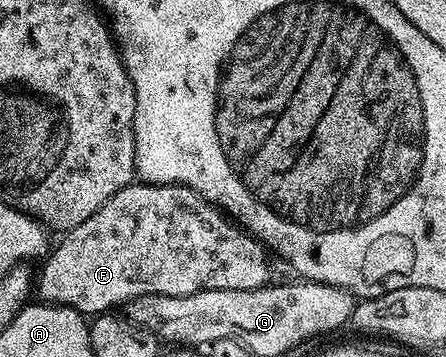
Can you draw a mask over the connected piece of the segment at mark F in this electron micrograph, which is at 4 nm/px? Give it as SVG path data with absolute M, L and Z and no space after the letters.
M135 181L126 186L112 200L108 200L84 224L76 224L76 228L65 231L57 239L56 245L51 249L48 255L48 263L42 271L36 274L36 294L39 294L43 303L51 306L67 306L76 312L87 316L97 316L113 311L115 308L125 307L127 302L136 300L140 296L192 296L192 292L201 290L255 290L261 286L267 285L270 278L270 262L268 251L253 234L242 229L237 222L226 217L217 206L213 206L204 196L200 196L192 188L187 186L177 186L176 184L156 184L155 182Z

